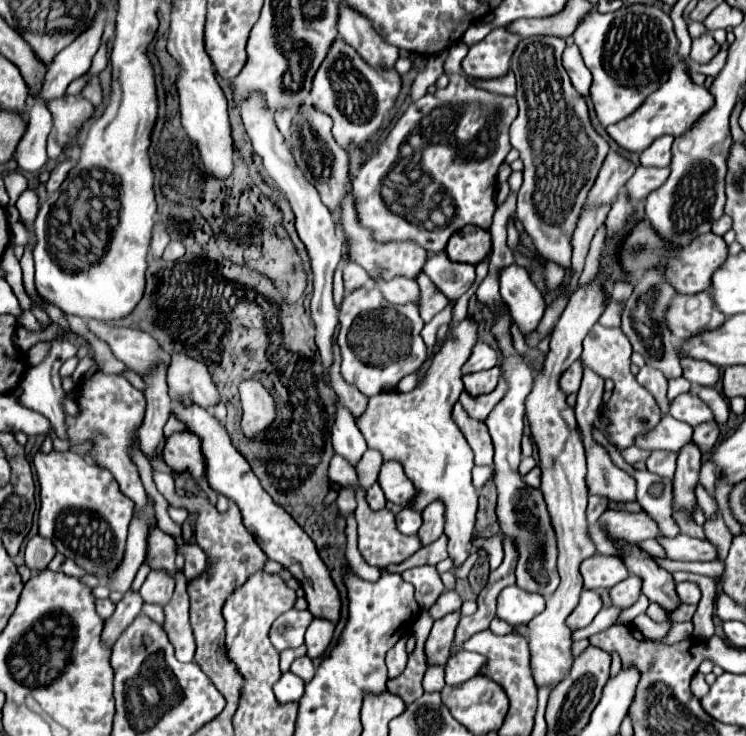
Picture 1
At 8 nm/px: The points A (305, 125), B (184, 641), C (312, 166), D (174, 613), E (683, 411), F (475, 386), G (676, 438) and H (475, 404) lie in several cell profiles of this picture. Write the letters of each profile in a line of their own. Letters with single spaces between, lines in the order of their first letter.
A C
B D
E
F
G
H

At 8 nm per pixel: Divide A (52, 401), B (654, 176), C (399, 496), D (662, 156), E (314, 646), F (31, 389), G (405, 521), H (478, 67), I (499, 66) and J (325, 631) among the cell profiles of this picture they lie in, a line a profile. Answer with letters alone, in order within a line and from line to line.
A F
B
C
D
E J
G
H I

